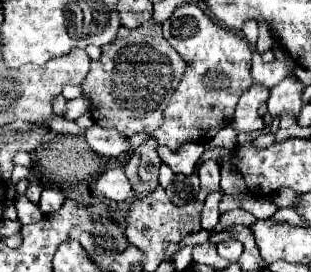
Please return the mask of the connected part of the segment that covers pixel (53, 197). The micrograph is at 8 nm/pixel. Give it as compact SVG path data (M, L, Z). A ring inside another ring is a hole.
M43 187L43 193L41 193L41 201L39 201L39 209L49 215L53 211L59 211L59 207L63 205L65 201L65 193L61 189L55 189L55 187Z

